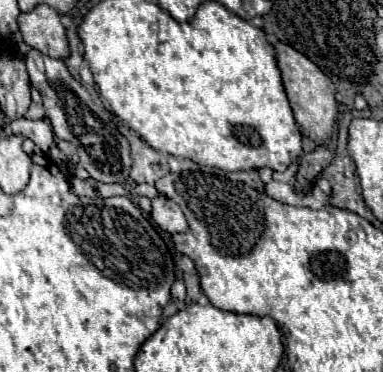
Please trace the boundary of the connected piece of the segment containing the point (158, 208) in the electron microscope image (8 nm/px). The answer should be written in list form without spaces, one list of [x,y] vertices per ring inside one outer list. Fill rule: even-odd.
[[[155,196],[151,200],[151,218],[161,226],[161,230],[175,234],[187,230],[187,220],[183,218],[181,208],[167,196]]]

